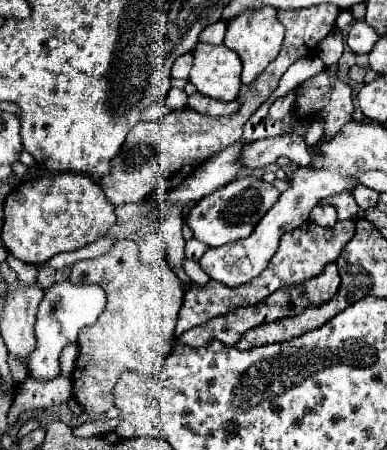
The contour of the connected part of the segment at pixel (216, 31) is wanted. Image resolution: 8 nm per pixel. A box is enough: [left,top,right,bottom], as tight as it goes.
[200,19,226,45]

